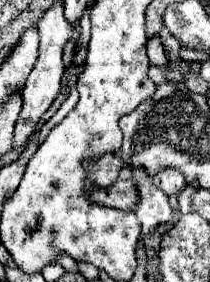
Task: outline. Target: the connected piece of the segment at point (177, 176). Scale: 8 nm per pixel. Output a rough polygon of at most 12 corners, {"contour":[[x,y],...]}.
{"contour":[[162,170],[152,180],[166,196],[178,196],[186,182],[180,170]]}

